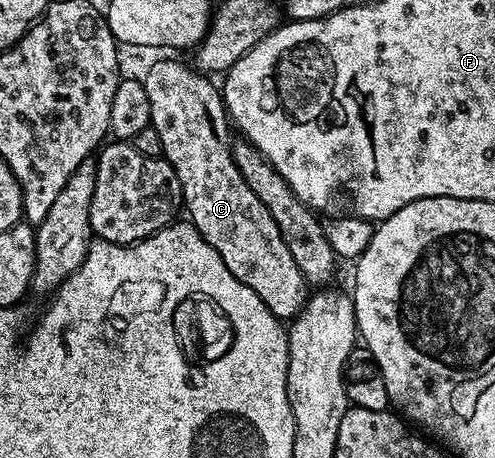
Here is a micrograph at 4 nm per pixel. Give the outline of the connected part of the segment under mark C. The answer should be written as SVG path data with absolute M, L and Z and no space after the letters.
M162 58L152 63L141 81L148 92L150 126L160 134L163 145L161 157L172 164L176 180L180 180L184 210L190 213L187 214L189 221L194 223L200 236L204 236L204 240L216 248L220 260L224 260L228 272L232 272L236 280L248 284L248 288L252 288L252 292L264 300L264 304L279 320L292 320L306 305L308 283L300 268L296 268L296 260L292 260L292 252L288 252L288 244L284 244L284 236L280 236L276 220L272 220L268 208L260 204L260 196L248 188L244 176L240 176L236 168L230 154L231 143L226 142L228 115L219 87L213 86L210 83L213 81L193 65L185 66L174 58Z

